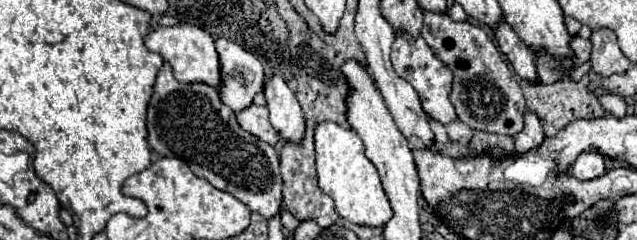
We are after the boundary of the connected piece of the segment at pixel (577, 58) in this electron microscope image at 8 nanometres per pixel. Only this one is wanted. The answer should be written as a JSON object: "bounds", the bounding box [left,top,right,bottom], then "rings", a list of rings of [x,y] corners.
{"bounds":[569,35,591,67],"rings":[[[573,35],[571,41],[569,41],[569,49],[573,51],[573,67],[579,67],[585,61],[589,61],[591,43],[587,39],[581,39],[579,35]]]}

